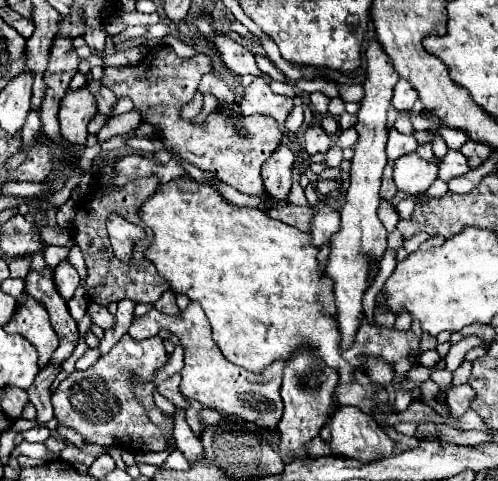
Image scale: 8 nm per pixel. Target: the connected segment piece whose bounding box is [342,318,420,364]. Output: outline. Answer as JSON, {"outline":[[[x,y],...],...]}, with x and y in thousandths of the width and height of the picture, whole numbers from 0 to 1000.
{"outline":[[[735,661],[723,665],[723,682],[715,703],[699,728],[687,732],[691,748],[711,757],[723,753],[723,736],[763,740],[771,748],[799,748],[807,740],[823,740],[839,732],[843,703],[827,686],[795,686],[795,682],[763,682],[755,669],[739,669]]]}

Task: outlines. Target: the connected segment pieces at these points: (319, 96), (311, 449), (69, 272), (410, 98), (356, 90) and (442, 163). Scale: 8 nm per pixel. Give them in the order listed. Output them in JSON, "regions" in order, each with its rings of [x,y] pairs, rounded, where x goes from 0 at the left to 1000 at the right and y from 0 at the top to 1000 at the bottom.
{"regions":[[[[631,191],[631,195],[622,195],[622,212],[627,212],[627,225],[631,225],[635,237],[651,241],[651,237],[659,233],[659,212],[663,212],[663,204],[659,204],[655,195]]],[[[631,911],[627,919],[618,919],[618,944],[622,944],[622,952],[663,948],[663,927],[655,919],[647,919],[643,911]]],[[[129,536],[112,561],[108,561],[108,582],[116,595],[116,607],[129,615],[129,624],[137,624],[145,615],[145,607],[161,595],[161,574],[153,565],[153,557],[137,545],[137,536]]],[[[803,162],[791,179],[791,200],[787,200],[787,220],[799,229],[799,233],[819,233],[827,225],[827,216],[835,212],[835,191],[827,191],[823,175]]],[[[683,175],[681,193],[685,204],[699,212],[719,212],[731,198],[731,185],[725,175],[699,177]]],[[[904,312],[888,333],[880,333],[880,370],[900,378],[916,366],[928,366],[936,362],[944,349],[940,349],[940,333],[924,320],[924,316],[912,316]]]]}

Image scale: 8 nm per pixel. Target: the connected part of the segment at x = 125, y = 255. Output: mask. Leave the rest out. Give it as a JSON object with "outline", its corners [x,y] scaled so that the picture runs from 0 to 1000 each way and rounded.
{"outline":[[[221,445],[221,453],[217,453],[217,486],[221,486],[221,507],[229,516],[229,528],[245,545],[261,545],[269,507],[277,499],[293,495],[293,482],[289,482],[285,470],[261,466],[253,453],[245,453],[237,445]]]}

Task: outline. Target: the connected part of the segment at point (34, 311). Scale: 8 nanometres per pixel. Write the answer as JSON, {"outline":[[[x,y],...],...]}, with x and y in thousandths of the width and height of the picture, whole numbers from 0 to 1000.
{"outline":[[[52,611],[44,620],[40,649],[32,649],[28,665],[20,665],[8,678],[8,686],[16,694],[40,694],[68,715],[68,723],[76,728],[76,761],[80,765],[88,765],[100,753],[108,728],[116,723],[116,699],[112,699],[108,682],[100,678],[92,640],[84,632],[72,632]]]}

